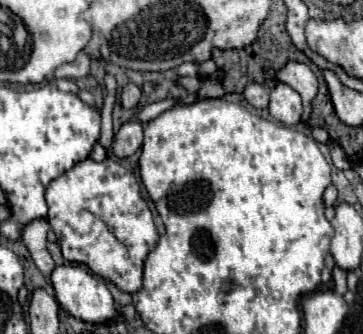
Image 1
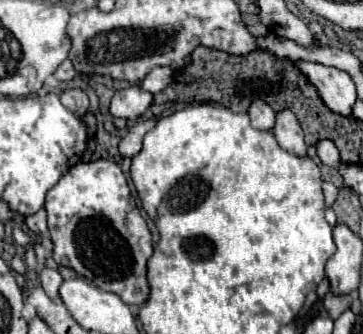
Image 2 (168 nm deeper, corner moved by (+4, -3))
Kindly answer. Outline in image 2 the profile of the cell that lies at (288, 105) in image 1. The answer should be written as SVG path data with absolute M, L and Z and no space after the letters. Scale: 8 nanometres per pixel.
M280 111L276 113L276 127L274 127L274 137L278 145L298 157L306 157L306 143L304 143L304 133L300 131L300 125L296 123L296 115L292 111Z

